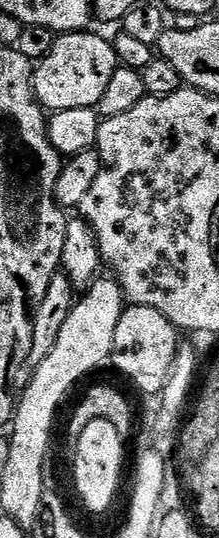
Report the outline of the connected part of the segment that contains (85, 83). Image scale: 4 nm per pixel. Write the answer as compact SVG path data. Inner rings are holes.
M71 32L55 37L52 52L34 67L34 95L47 111L97 107L112 72L120 65L113 41L91 32Z

